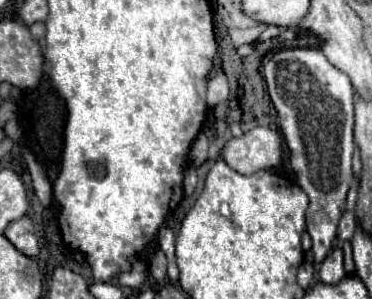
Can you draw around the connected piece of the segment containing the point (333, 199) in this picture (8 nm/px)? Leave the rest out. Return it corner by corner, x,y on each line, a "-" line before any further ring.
282,49
272,55
264,67
264,81
270,93
270,99
280,117
280,131
284,135
286,147
290,151
290,169
296,175
298,187
310,197
310,209
324,209
330,215
328,223
308,227
312,237
312,253
316,263
320,263
336,237
336,227
342,217
346,197
352,185
352,153
354,153
354,95
350,79
342,75
320,49

